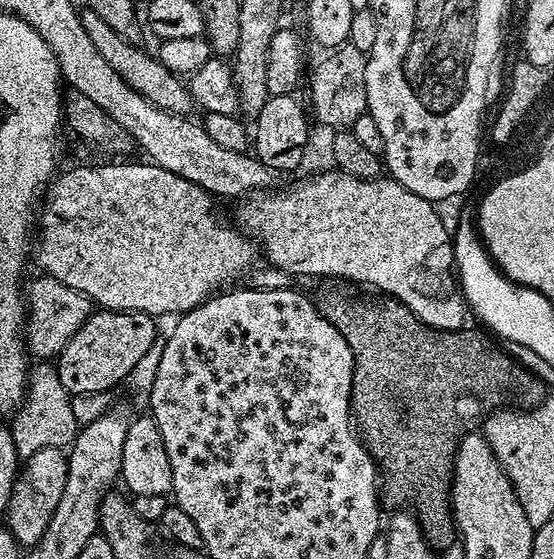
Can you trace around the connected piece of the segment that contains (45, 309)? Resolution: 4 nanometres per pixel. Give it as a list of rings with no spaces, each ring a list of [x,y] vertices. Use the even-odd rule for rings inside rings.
[[[40,274],[38,278],[25,287],[25,347],[34,358],[36,355],[36,360],[51,361],[63,352],[73,333],[93,313],[93,304],[77,289],[69,289],[69,285],[53,277]]]

